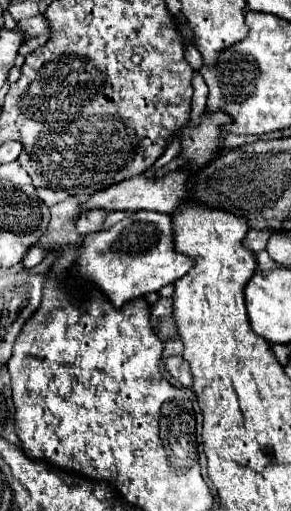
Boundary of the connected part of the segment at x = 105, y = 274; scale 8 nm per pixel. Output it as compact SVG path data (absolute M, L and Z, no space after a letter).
M133 211L111 229L91 233L83 239L79 259L73 267L73 279L83 285L89 281L89 285L99 287L115 307L121 307L135 297L175 283L193 267L193 259L177 253L173 241L175 233L169 215L157 211Z

